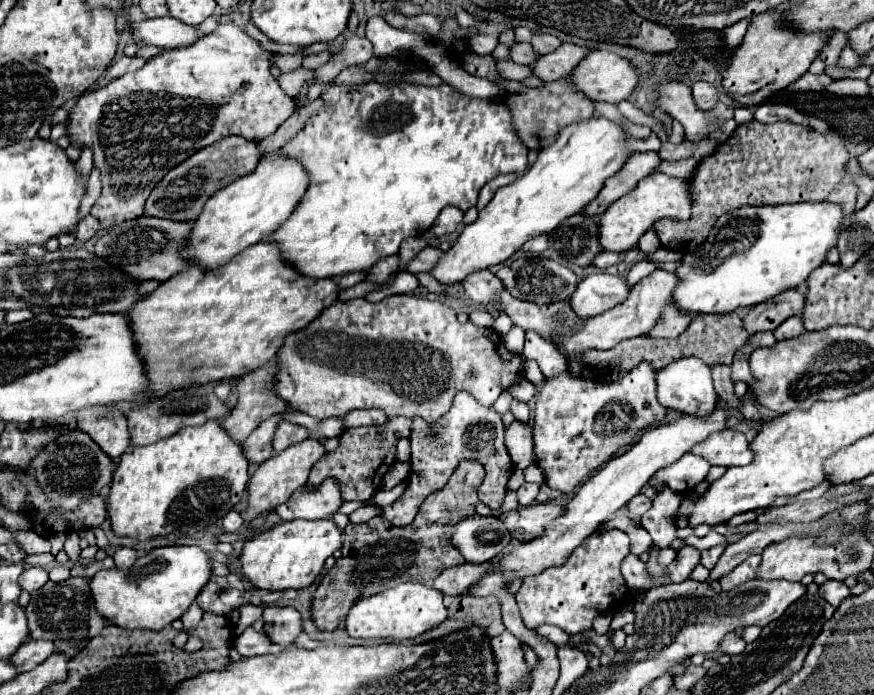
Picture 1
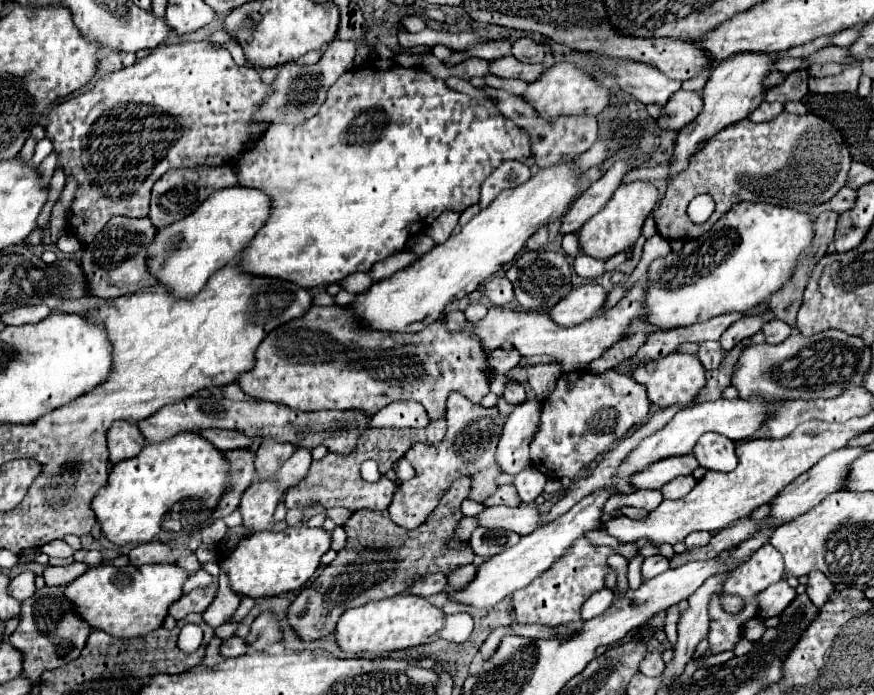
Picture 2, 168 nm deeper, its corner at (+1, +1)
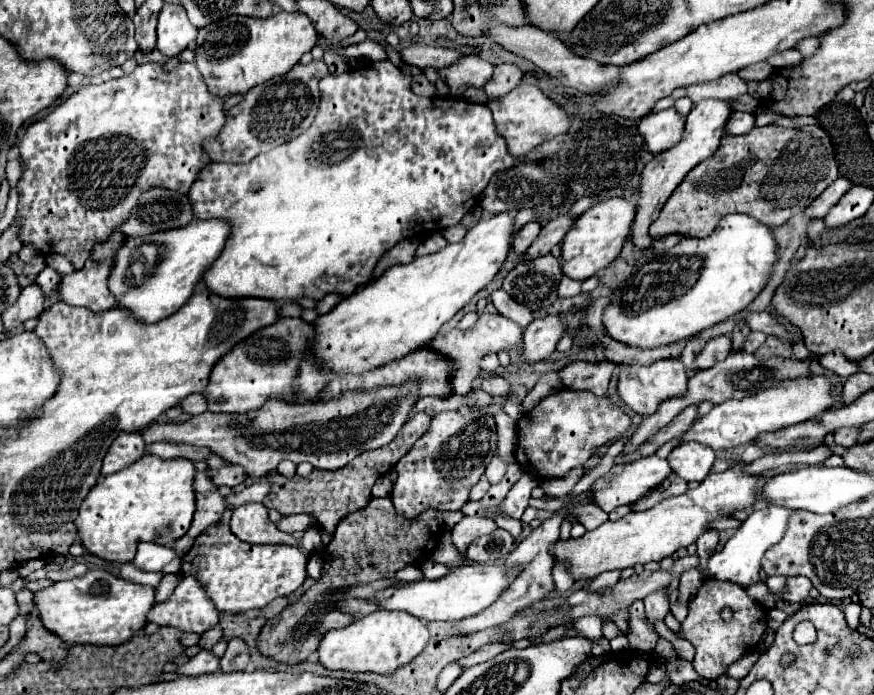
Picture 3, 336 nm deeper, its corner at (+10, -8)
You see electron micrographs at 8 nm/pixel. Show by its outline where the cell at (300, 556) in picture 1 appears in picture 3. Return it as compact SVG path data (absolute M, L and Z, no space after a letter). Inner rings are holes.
M215 524L215 526L207 528L201 536L197 536L193 548L181 560L181 572L183 574L195 574L199 578L199 582L205 586L207 594L211 596L211 600L213 600L213 604L219 612L239 614L239 612L249 612L249 610L261 610L271 600L275 600L279 596L293 594L307 578L307 572L305 572L307 560L309 560L309 554L299 546L287 546L287 544L255 546L255 544L247 544L247 542L241 542L239 538L235 538L233 532L229 530L229 526Z

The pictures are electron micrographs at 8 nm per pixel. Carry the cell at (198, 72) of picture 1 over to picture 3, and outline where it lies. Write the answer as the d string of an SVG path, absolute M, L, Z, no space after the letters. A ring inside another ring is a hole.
M145 62L145 64L139 64L133 74L127 74L127 76L121 76L117 80L109 80L109 82L103 82L103 84L89 84L89 86L83 86L79 92L71 94L51 114L47 114L45 118L33 122L27 128L21 142L19 142L21 160L25 164L23 176L21 176L19 184L17 184L17 188L19 188L19 212L17 212L17 218L21 218L19 238L23 240L23 244L33 244L41 254L53 254L53 252L63 254L73 262L75 270L83 268L93 244L105 240L107 232L119 228L129 218L131 210L135 208L139 196L145 190L149 190L153 186L161 186L161 188L171 188L171 190L177 190L177 192L183 192L183 194L189 192L189 188L197 180L199 172L211 162L211 158L207 156L207 152L203 148L203 140L215 138L223 130L223 124L225 124L223 102L225 100L221 96L209 92L209 88L207 88L203 76L199 74L195 62L179 62L179 66L175 70L171 70L171 72L165 72L159 62Z

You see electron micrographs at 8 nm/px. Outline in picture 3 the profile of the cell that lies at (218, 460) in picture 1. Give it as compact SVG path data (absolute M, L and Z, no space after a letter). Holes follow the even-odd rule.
M145 454L121 472L101 478L75 518L81 544L109 562L131 562L139 542L173 546L191 526L195 512L195 466L191 460L159 460Z

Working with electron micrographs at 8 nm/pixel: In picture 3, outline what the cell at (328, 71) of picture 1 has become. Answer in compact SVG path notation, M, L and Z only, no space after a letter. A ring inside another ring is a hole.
M313 60L311 64L295 64L287 74L275 76L273 80L255 86L245 94L245 98L227 112L227 122L221 134L213 140L207 140L205 150L213 162L231 162L243 164L253 160L259 152L267 152L291 138L303 134L317 110L319 110L319 80L329 74L329 68L323 60Z

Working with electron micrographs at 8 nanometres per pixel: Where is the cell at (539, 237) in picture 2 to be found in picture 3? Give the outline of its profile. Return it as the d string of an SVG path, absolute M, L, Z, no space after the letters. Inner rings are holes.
M529 222L529 224L525 224L519 232L517 232L517 236L515 236L515 240L513 240L513 250L517 252L517 254L525 254L525 250L535 242L535 238L539 236L539 230L541 230L541 226L539 226L539 222Z

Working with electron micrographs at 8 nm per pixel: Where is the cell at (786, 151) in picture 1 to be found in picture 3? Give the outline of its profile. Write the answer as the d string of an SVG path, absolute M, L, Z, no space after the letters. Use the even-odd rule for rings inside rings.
M767 124L755 126L741 136L725 134L717 152L695 166L669 196L659 218L651 224L649 236L653 240L671 234L705 238L731 212L743 212L769 228L777 228L791 216L803 214L837 178L839 170L831 140L819 126L783 128Z

